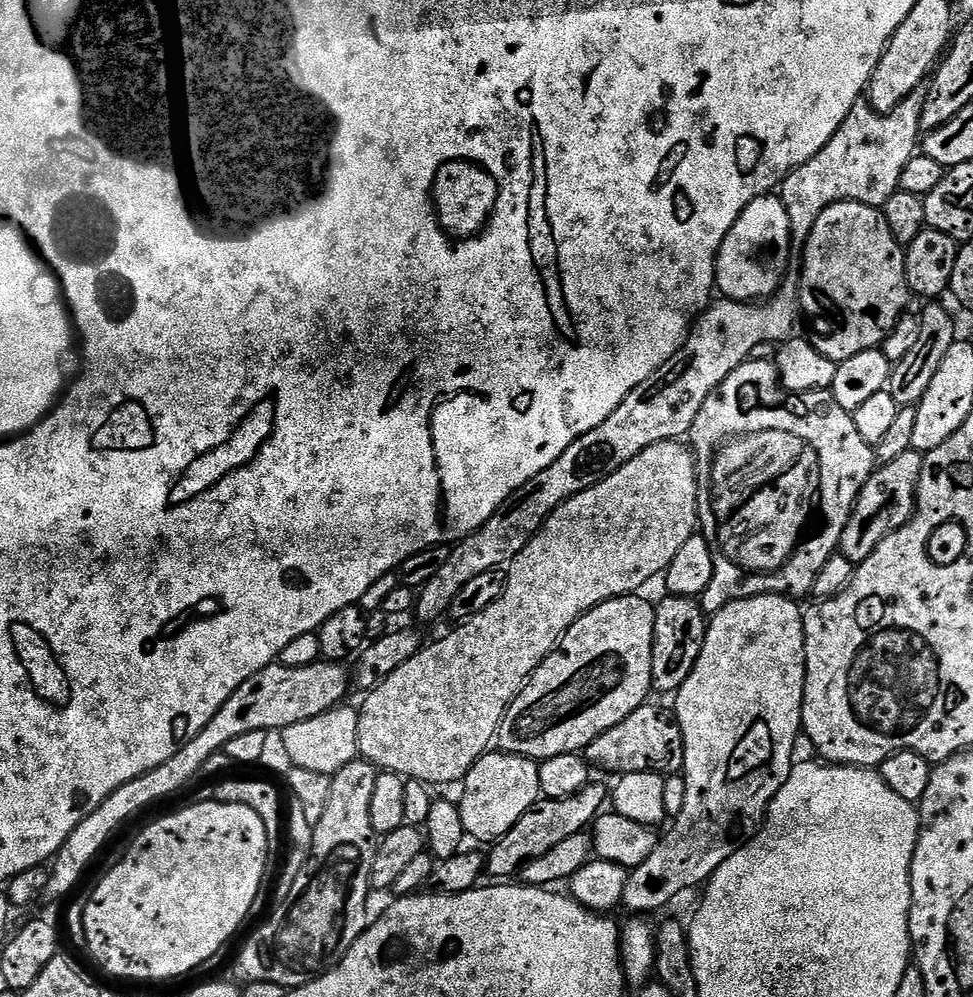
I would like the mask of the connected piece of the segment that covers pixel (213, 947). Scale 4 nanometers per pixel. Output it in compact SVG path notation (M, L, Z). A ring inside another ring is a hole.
M192 804L173 816L164 816L156 820L132 845L128 853L121 858L100 880L100 885L88 896L88 905L84 915L84 944L88 952L112 976L121 976L124 980L172 980L175 976L184 976L195 968L200 968L211 956L220 952L220 947L239 930L244 924L244 919L252 912L256 899L260 896L260 887L264 884L264 871L268 868L268 835L266 826L250 806L241 804Z

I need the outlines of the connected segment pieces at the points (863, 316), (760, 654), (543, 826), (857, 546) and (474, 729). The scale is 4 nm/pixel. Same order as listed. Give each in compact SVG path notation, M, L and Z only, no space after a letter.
M849 200L831 204L818 214L818 222L814 222L814 230L810 230L802 248L804 269L798 279L798 299L803 315L813 316L816 320L832 320L833 324L832 332L815 337L816 349L826 354L826 358L839 362L854 358L854 354L862 354L862 350L880 348L890 330L894 330L900 317L905 315L907 308L904 307L910 301L904 265L905 249L896 241L894 234L890 234L883 211Z
M751 596L730 602L722 606L722 610L711 613L708 620L708 632L704 636L702 654L698 662L694 662L694 670L690 670L690 678L682 682L680 691L675 693L674 711L676 721L682 726L684 735L684 770L683 777L686 782L686 802L682 810L671 821L672 829L668 833L663 833L659 846L642 862L642 866L631 869L628 885L624 891L623 907L629 908L632 914L648 914L655 908L660 908L663 904L671 902L675 896L683 894L687 888L699 889L707 880L734 854L739 850L740 845L748 843L757 832L760 831L765 816L768 815L768 807L773 798L782 790L782 786L790 778L792 765L796 752L796 739L801 739L802 725L804 723L804 683L806 682L806 654L804 653L804 613L801 605L791 596Z
M590 782L581 792L574 794L570 798L558 798L557 800L545 800L543 798L536 801L536 805L508 831L499 842L493 843L489 852L486 852L486 872L492 878L512 878L515 874L523 873L524 867L534 858L542 858L558 842L563 842L565 838L570 838L570 834L578 834L585 831L595 821L596 817L605 811L610 800L610 792L606 787Z
M907 452L894 462L881 464L873 471L872 477L860 491L856 507L848 520L846 530L840 539L839 551L853 565L862 563L868 555L894 530L901 528L916 510L916 487L922 474L923 455L919 452Z
M667 440L658 442L654 446L646 446L638 458L630 458L622 470L614 470L602 482L590 486L590 490L582 490L582 494L574 494L534 534L532 541L524 547L521 552L512 559L512 563L507 565L506 571L508 581L506 590L502 590L502 598L498 602L490 602L482 614L474 618L463 621L453 632L445 634L441 640L436 640L433 644L425 643L419 652L410 658L410 662L405 662L403 666L398 666L390 678L386 678L376 688L367 693L364 705L359 705L358 711L358 746L359 755L363 759L376 765L377 769L385 772L396 772L408 780L421 780L423 784L437 786L436 784L456 784L459 785L467 776L469 770L478 762L485 752L493 747L497 739L500 724L504 720L506 710L511 706L512 700L524 688L524 683L534 674L534 670L549 654L555 650L556 645L564 637L564 632L574 626L578 618L582 618L594 606L598 606L607 600L613 600L619 596L630 596L641 591L643 584L648 584L652 579L659 577L668 571L670 562L674 562L674 554L682 550L682 545L691 538L698 528L698 489L696 486L696 457L687 443L680 440Z

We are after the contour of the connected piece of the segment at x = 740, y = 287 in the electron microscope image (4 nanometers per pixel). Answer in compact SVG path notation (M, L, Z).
M769 194L754 198L754 202L750 202L750 206L746 206L746 210L742 210L738 222L734 222L734 226L730 226L730 234L726 234L720 252L716 255L716 288L719 295L730 300L743 300L745 302L763 302L775 296L776 291L785 283L786 277L784 275L788 272L788 259L792 256L792 247L794 247L794 241L790 230L790 214L786 214L786 206L780 201L779 195Z

